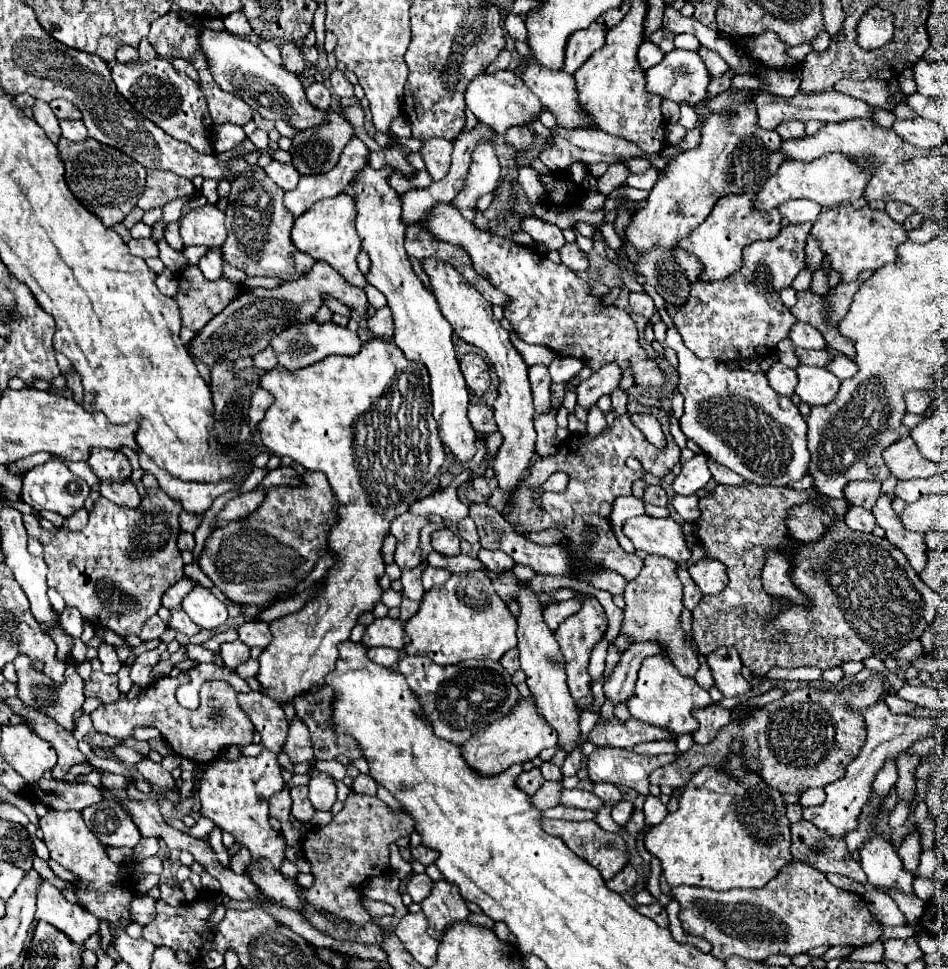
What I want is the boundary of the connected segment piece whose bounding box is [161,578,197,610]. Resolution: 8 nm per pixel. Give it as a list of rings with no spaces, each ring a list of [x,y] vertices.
[[[183,578],[183,580],[179,580],[177,584],[173,584],[173,586],[169,588],[169,592],[163,594],[163,602],[161,602],[161,604],[163,604],[167,610],[179,608],[183,596],[185,596],[191,588],[195,588],[195,584],[197,584],[197,582],[191,580],[191,578]]]

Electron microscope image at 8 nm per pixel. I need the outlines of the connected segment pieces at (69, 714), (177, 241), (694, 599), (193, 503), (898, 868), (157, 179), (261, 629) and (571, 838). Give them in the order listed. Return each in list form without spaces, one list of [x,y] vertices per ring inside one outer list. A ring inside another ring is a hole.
[[[25,654],[15,658],[15,670],[17,670],[17,676],[19,676],[19,692],[17,692],[17,696],[21,700],[25,700],[25,704],[29,704],[31,708],[41,708],[41,712],[51,716],[65,730],[73,732],[73,716],[81,708],[81,704],[85,700],[85,696],[83,696],[83,680],[79,678],[77,668],[75,666],[67,666],[65,684],[61,688],[53,688],[53,684],[49,682],[49,678],[43,676],[43,672],[35,672],[31,668],[31,660]]]
[[[171,222],[165,230],[165,240],[171,248],[175,250],[181,250],[183,248],[183,240],[181,240],[181,234],[179,234],[179,222]]]
[[[679,568],[677,574],[679,574],[681,582],[683,582],[683,606],[687,610],[693,610],[699,604],[699,600],[703,598],[703,594],[697,588],[697,584],[691,580],[691,576],[689,576],[689,572],[685,568]]]
[[[141,451],[138,454],[139,464],[145,472],[151,472],[159,486],[175,500],[179,500],[183,504],[183,508],[187,512],[193,512],[193,514],[203,514],[209,510],[211,502],[221,496],[223,492],[229,492],[235,488],[233,482],[219,482],[219,484],[199,484],[199,482],[185,482],[185,480],[179,480],[175,476],[171,476],[169,472],[165,472],[163,468],[159,468],[149,456],[145,456]]]
[[[871,838],[861,848],[861,866],[869,878],[869,884],[899,890],[903,894],[915,894],[913,892],[915,876],[911,872],[905,872],[903,862],[897,856],[891,842],[883,838]]]
[[[148,169],[147,186],[143,196],[139,198],[137,206],[141,210],[153,210],[153,208],[163,208],[165,204],[179,198],[179,196],[189,196],[193,190],[185,190],[186,185],[192,185],[190,180],[181,178],[172,172]]]
[[[245,622],[237,632],[239,632],[239,640],[245,642],[249,648],[253,646],[265,648],[271,642],[271,632],[267,622]]]
[[[543,818],[541,820],[541,828],[543,828],[543,832],[547,832],[551,836],[559,836],[567,844],[569,850],[573,850],[579,858],[583,858],[585,862],[595,866],[601,872],[603,880],[613,878],[625,866],[625,860],[629,860],[627,846],[625,846],[623,838],[619,834],[603,832],[601,828],[597,828],[597,824],[593,824],[593,820],[591,822],[569,822],[569,820]]]

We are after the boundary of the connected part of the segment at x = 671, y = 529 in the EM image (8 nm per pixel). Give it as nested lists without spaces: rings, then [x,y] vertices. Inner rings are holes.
[[[647,514],[629,518],[623,526],[623,534],[637,550],[645,550],[647,554],[665,556],[679,564],[691,560],[683,528],[673,518],[651,518]]]

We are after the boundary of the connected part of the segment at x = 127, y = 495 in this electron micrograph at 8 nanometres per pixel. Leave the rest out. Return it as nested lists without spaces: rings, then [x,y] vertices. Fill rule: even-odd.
[[[131,480],[125,482],[101,482],[99,484],[99,492],[101,496],[105,496],[107,500],[119,504],[119,506],[131,506],[135,508],[141,502],[141,496],[135,488],[135,484]]]

